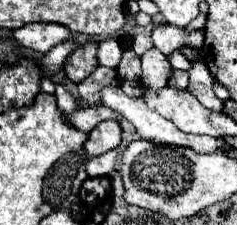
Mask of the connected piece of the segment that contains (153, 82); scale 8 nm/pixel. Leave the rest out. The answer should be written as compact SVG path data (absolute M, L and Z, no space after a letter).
M151 48L141 56L143 60L143 74L141 74L141 86L149 90L161 90L167 86L171 64L165 62L165 56Z

